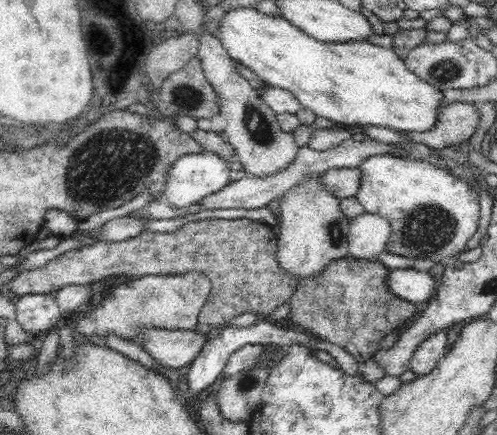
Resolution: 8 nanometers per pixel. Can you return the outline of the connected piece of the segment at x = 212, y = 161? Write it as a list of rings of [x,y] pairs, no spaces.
[[[204,152],[200,154],[188,154],[178,158],[172,164],[172,172],[166,176],[166,188],[164,196],[174,208],[184,208],[202,200],[203,196],[213,195],[220,192],[230,182],[230,168],[228,162],[222,161],[214,152]]]

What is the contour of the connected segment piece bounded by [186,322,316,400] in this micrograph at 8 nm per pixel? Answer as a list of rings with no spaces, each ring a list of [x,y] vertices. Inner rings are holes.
[[[256,322],[254,326],[250,328],[238,327],[238,328],[226,328],[218,338],[212,338],[208,340],[208,344],[202,346],[201,352],[198,357],[192,362],[190,368],[188,368],[187,383],[188,390],[186,392],[188,398],[196,398],[200,392],[214,386],[214,382],[220,379],[222,368],[224,368],[226,362],[230,359],[230,356],[234,352],[237,352],[239,348],[244,345],[260,345],[260,344],[275,344],[276,347],[286,348],[292,346],[292,344],[310,344],[314,346],[316,342],[308,336],[304,336],[304,333],[294,330],[282,329],[282,327],[270,326],[266,322]]]

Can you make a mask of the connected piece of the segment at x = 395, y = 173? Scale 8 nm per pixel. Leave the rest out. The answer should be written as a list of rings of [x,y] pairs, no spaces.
[[[370,156],[358,166],[361,172],[360,186],[355,197],[364,208],[364,213],[376,214],[391,225],[386,251],[410,258],[430,258],[435,263],[442,258],[454,256],[464,250],[468,240],[478,232],[480,220],[479,194],[474,191],[466,179],[460,179],[446,169],[428,161],[412,161],[406,157]]]

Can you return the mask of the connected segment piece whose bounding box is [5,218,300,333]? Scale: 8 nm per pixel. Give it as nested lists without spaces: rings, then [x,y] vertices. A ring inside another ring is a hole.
[[[249,219],[206,220],[186,224],[173,233],[145,231],[138,236],[120,242],[110,242],[99,239],[91,245],[63,252],[40,268],[22,271],[7,283],[5,291],[10,295],[26,296],[26,294],[48,294],[66,285],[88,285],[106,276],[126,275],[141,277],[146,275],[184,274],[184,272],[201,272],[211,280],[211,291],[208,300],[202,307],[197,320],[197,330],[200,333],[213,331],[232,318],[252,312],[256,315],[269,316],[278,306],[288,302],[299,285],[297,276],[290,276],[277,263],[276,249],[272,248],[276,235],[271,227],[261,222]]]

